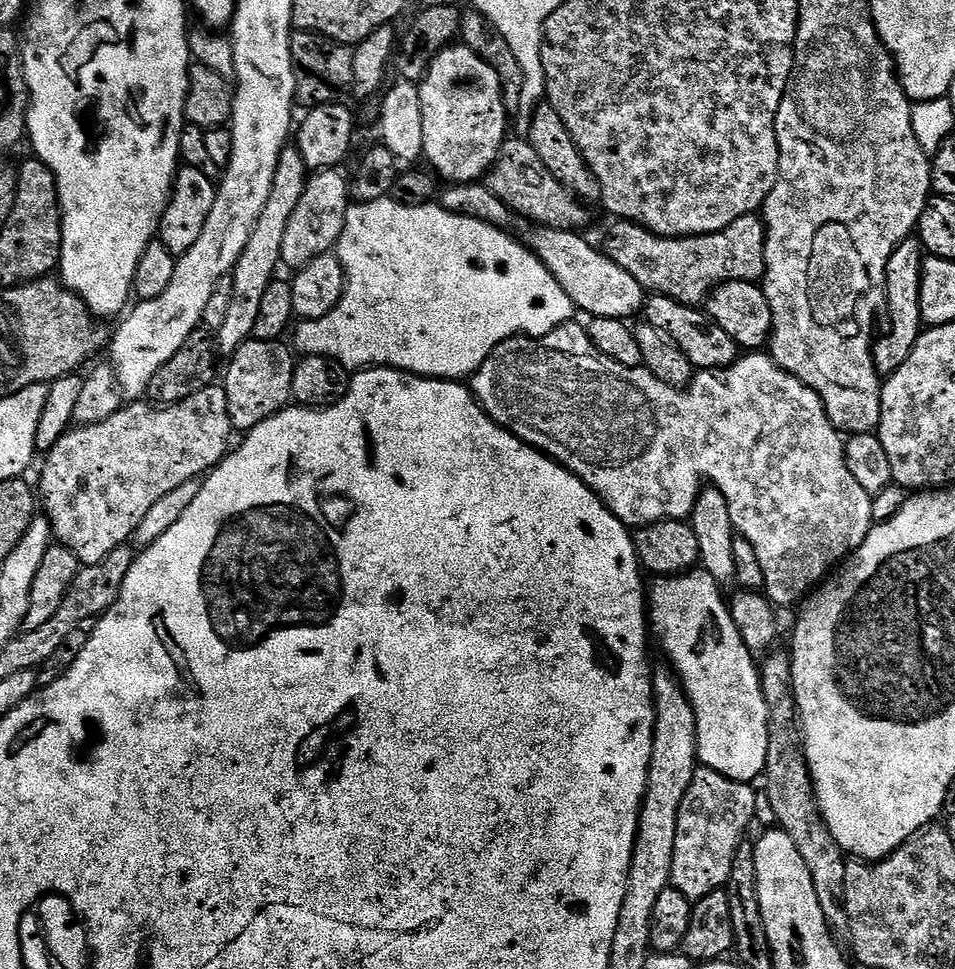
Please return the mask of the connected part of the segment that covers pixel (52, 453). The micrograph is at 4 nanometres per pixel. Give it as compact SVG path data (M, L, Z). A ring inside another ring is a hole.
M220 386L203 388L198 390L198 394L194 394L177 404L169 404L167 406L153 406L148 402L128 402L123 407L120 407L116 413L106 418L105 421L73 427L65 432L62 438L58 438L56 445L43 457L44 469L40 472L38 496L42 501L43 515L52 526L53 537L63 544L65 548L69 548L80 559L81 565L102 562L102 558L106 558L106 554L110 554L110 550L125 547L135 537L138 530L138 522L142 522L142 518L146 518L146 514L150 514L150 509L166 494L170 494L170 490L175 490L176 487L182 486L182 482L190 482L211 472L228 455L230 451L228 435L233 435L233 432L230 414L226 406L226 394L223 387Z

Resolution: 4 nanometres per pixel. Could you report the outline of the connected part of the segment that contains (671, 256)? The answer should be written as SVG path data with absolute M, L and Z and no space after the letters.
M756 214L730 222L730 226L722 232L675 238L658 236L631 221L620 220L611 228L604 251L618 266L629 271L649 293L700 306L718 285L728 280L745 280L751 284L763 281L764 230L764 221Z

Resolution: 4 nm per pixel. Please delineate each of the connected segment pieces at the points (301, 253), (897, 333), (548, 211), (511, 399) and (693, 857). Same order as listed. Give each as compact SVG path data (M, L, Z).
M332 170L324 175L313 175L304 187L298 206L294 206L294 214L286 226L286 238L282 238L280 255L281 261L289 264L292 270L305 268L314 258L325 255L340 239L340 231L350 207L350 184L340 174Z
M909 238L901 242L888 259L884 294L886 312L888 308L888 320L892 323L892 329L889 330L888 337L881 344L879 341L878 346L872 349L872 359L876 361L877 369L883 370L885 373L897 372L904 365L920 337L922 331L920 291L922 290L925 259L926 253L919 239L916 238Z
M505 139L503 146L500 148L500 157L492 165L492 171L486 177L486 186L491 190L494 198L502 201L511 212L516 213L517 217L524 218L524 216L529 216L533 220L531 222L533 225L543 226L545 228L584 230L584 227L588 224L588 212L584 209L587 207L577 197L573 196L567 188L564 188L554 178L554 174L550 174L550 170L546 170L546 166L542 166L538 154L534 154L534 146L530 146L527 139Z
M569 322L545 336L512 336L508 340L503 340L470 378L470 391L495 424L517 436L522 443L529 444L537 452L551 456L556 463L573 472L586 487L595 492L604 507L609 508L620 521L628 525L629 529L639 530L648 524L659 524L665 520L687 521L706 481L716 487L725 495L730 508L730 518L737 533L754 546L754 554L758 554L758 562L762 562L763 591L773 605L792 604L800 599L803 601L845 557L860 549L874 526L871 514L873 497L869 496L866 490L862 490L858 482L854 482L854 474L850 474L844 457L845 441L841 433L828 421L824 404L818 398L818 394L798 378L782 371L771 355L744 354L728 368L697 371L693 375L692 383L681 390L666 386L666 382L662 382L643 366L627 368L606 358L606 354L602 354L592 345L592 339L581 325L579 328L576 322Z
M697 767L690 790L686 790L686 798L682 798L682 806L678 810L678 838L674 838L672 863L671 887L677 888L687 900L701 900L706 898L706 894L721 891L727 885L734 854L745 839L744 831L756 812L756 792L752 788L755 787L751 783L731 780L709 768Z

